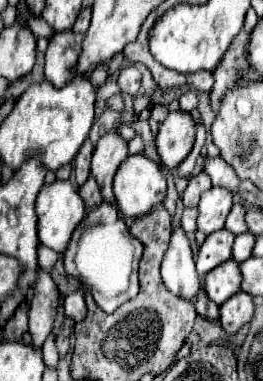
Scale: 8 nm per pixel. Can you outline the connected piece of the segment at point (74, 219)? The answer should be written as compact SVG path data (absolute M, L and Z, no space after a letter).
M56 180L40 190L36 216L40 244L62 254L70 244L72 232L84 220L86 208L68 180Z

